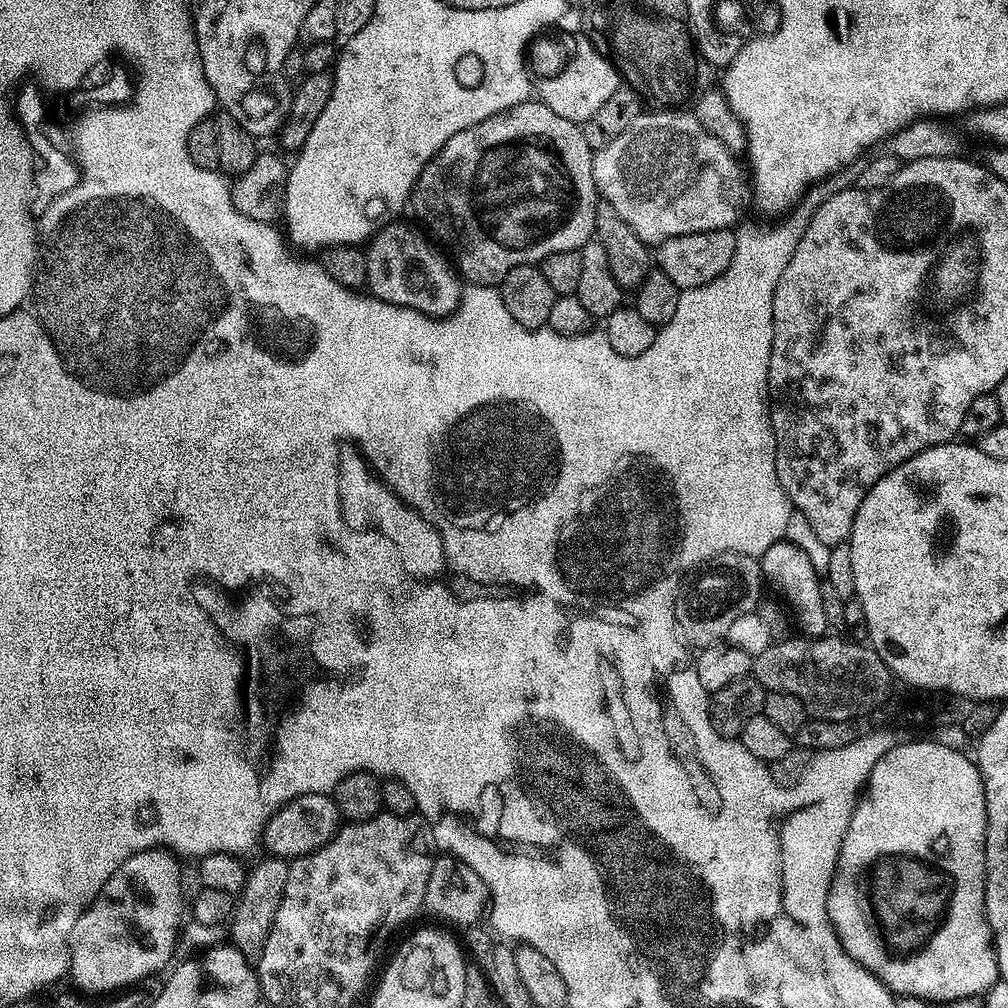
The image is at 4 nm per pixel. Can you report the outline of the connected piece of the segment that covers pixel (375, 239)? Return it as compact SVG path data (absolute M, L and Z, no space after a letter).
M399 223L385 224L367 241L367 291L394 306L413 308L437 318L448 316L460 304L462 280L457 269L443 251L435 252L414 229Z

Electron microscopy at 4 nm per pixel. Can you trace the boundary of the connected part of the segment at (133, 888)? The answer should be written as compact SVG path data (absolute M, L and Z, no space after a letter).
M151 848L134 854L131 860L122 862L122 866L114 870L110 882L102 886L94 902L82 913L78 922L74 922L74 930L68 939L70 980L81 988L81 993L96 992L101 988L102 991L108 992L104 994L116 994L155 977L160 974L156 972L162 971L164 967L167 969L173 963L176 936L182 928L180 915L183 912L185 915L186 912L186 901L182 898L182 890L178 886L182 864L172 854L166 856L167 860L156 860L156 856L157 849Z

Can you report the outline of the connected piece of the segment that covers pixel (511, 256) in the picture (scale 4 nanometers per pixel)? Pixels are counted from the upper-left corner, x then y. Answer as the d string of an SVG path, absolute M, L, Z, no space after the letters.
M529 98L466 130L458 130L458 134L430 158L416 179L410 208L445 244L443 247L450 253L459 275L468 284L496 286L514 266L536 264L559 252L579 252L593 239L598 203L592 173L593 155L594 149L586 142L581 125L558 118L550 106Z

